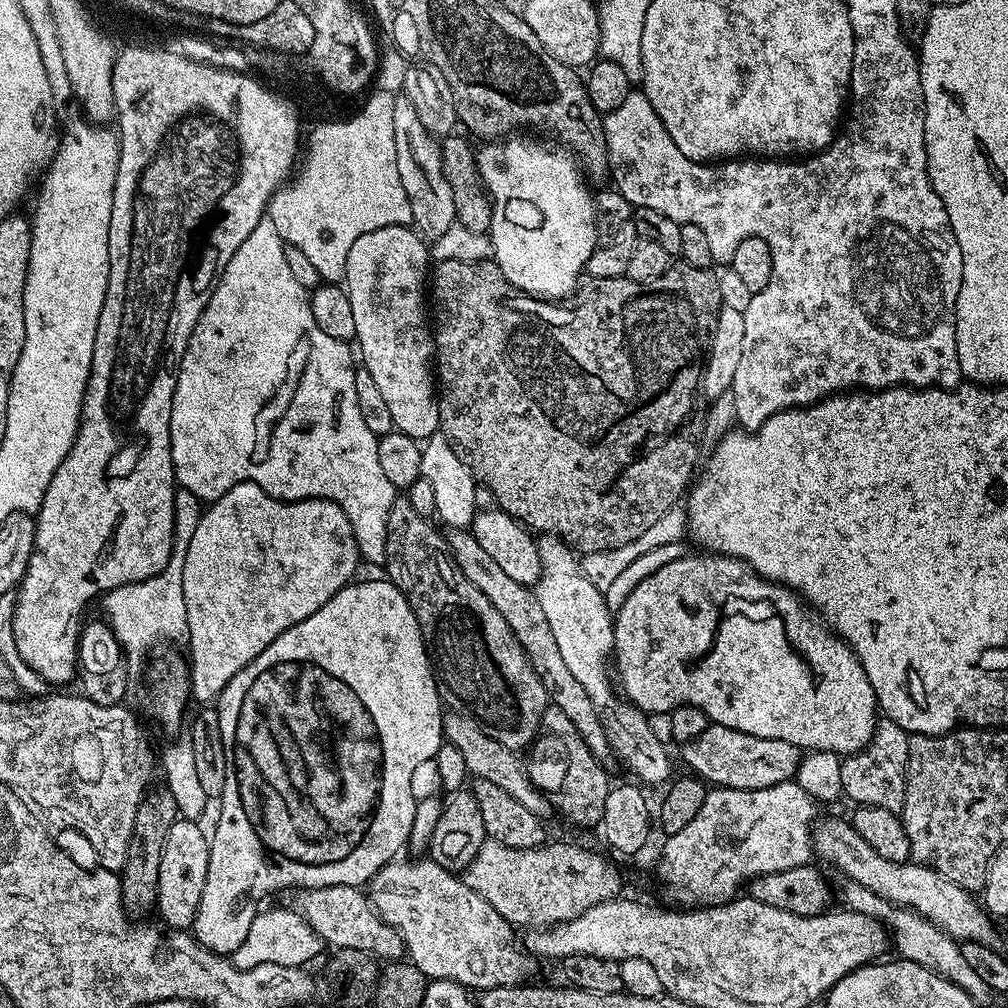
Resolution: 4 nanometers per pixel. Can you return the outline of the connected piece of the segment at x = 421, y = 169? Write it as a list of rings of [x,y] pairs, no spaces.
[[[407,98],[397,99],[394,106],[394,150],[398,154],[398,178],[402,178],[402,190],[410,198],[412,224],[425,241],[434,242],[457,223],[454,193],[443,170],[441,141],[422,126],[418,110]]]

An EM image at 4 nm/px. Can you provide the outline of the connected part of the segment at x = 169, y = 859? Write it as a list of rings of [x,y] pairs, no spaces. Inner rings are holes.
[[[178,818],[174,826],[166,830],[162,862],[158,865],[154,908],[157,913],[160,911],[159,919],[173,930],[191,929],[202,900],[202,886],[206,886],[206,870],[210,866],[210,836],[200,826],[197,821]]]

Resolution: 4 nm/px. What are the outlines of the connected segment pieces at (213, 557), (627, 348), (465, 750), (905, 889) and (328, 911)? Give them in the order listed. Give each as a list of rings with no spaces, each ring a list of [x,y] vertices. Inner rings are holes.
[[[247,480],[205,508],[184,548],[184,565],[178,568],[182,598],[186,598],[190,696],[200,706],[211,705],[230,678],[250,666],[274,638],[310,618],[338,590],[353,583],[356,567],[362,564],[350,518],[333,500],[279,500]]]
[[[491,259],[476,260],[473,264],[441,260],[431,269],[430,308],[434,313],[434,371],[438,377],[440,432],[452,443],[454,454],[466,462],[472,477],[483,487],[485,484],[492,491],[494,499],[500,500],[496,501],[500,511],[510,514],[529,530],[562,537],[580,554],[604,550],[604,544],[612,544],[612,540],[596,540],[596,532],[592,532],[592,524],[600,524],[600,508],[596,508],[600,500],[596,500],[596,496],[600,496],[600,488],[612,480],[612,472],[616,472],[616,468],[620,468],[628,456],[638,456],[645,447],[644,439],[647,436],[664,438],[693,415],[692,403],[702,384],[706,353],[712,344],[714,326],[718,326],[718,314],[722,307],[720,282],[712,274],[709,269],[680,262],[668,268],[662,278],[654,278],[654,282],[645,284],[629,280],[625,275],[618,278],[588,278],[575,293],[577,304],[567,308],[564,305],[567,303],[530,296],[514,288]]]
[[[452,712],[447,713],[444,718],[444,736],[447,743],[457,746],[461,751],[469,775],[489,780],[518,800],[530,812],[541,818],[547,817],[547,812],[550,812],[548,797],[529,782],[528,771],[517,753],[512,752],[496,739],[490,738],[472,717],[466,714],[460,716]]]
[[[847,819],[823,820],[814,828],[815,855],[829,860],[834,867],[845,872],[849,881],[860,883],[874,894],[889,900],[897,908],[909,908],[910,911],[917,912],[956,940],[978,942],[995,949],[1001,947],[1000,936],[992,925],[995,924],[993,917],[985,912],[983,903],[973,893],[950,882],[950,878],[938,874],[925,864],[886,862],[886,858],[877,854]]]
[[[350,886],[305,888],[297,895],[297,909],[323,943],[333,949],[362,950],[380,960],[401,959],[405,953],[401,936],[376,915],[369,897],[362,893],[360,888]]]

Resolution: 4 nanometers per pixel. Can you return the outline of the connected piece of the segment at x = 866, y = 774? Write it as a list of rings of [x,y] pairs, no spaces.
[[[887,718],[877,719],[876,729],[870,742],[861,752],[845,756],[842,766],[842,790],[853,805],[882,806],[882,810],[900,814],[904,810],[906,794],[906,762],[910,754],[909,733],[898,726],[898,722]]]

